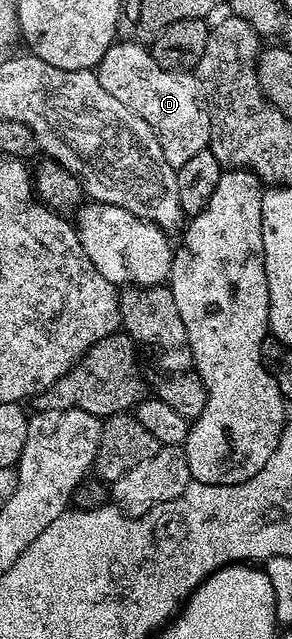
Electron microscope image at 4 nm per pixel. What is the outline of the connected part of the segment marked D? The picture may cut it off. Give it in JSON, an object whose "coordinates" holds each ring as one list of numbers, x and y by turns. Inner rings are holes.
{"coordinates":[[116,41,105,52,99,61,97,73,101,80,101,88,113,96,113,100,121,100,125,108,134,114,140,114,149,124,155,137,155,143,161,148,161,156,165,156,175,171,186,164,197,152,208,149,211,144,211,125,209,112,203,104,203,95,199,93,199,81,194,73,173,72,161,68,153,60,150,49,142,42]]}

